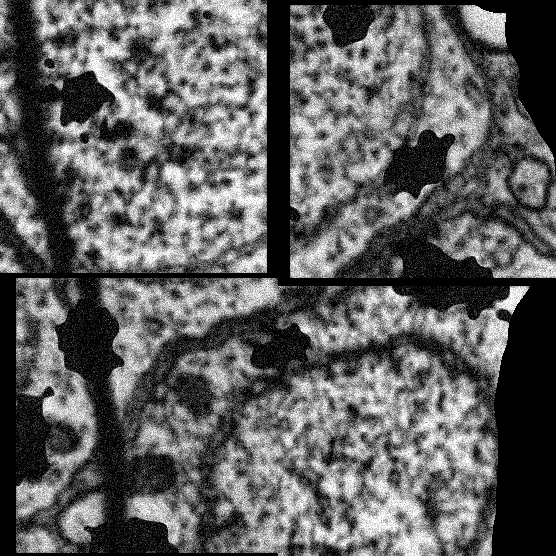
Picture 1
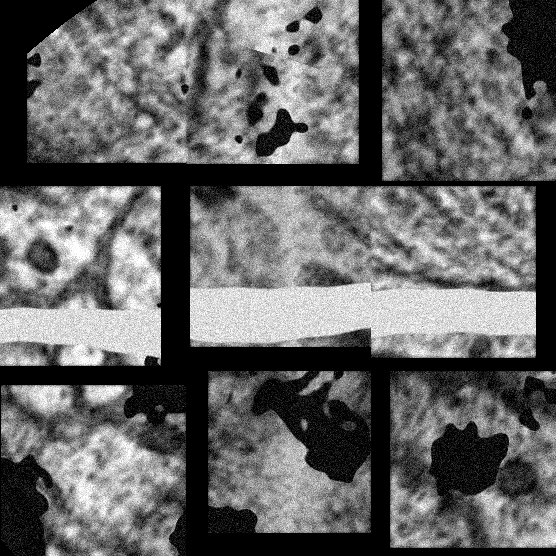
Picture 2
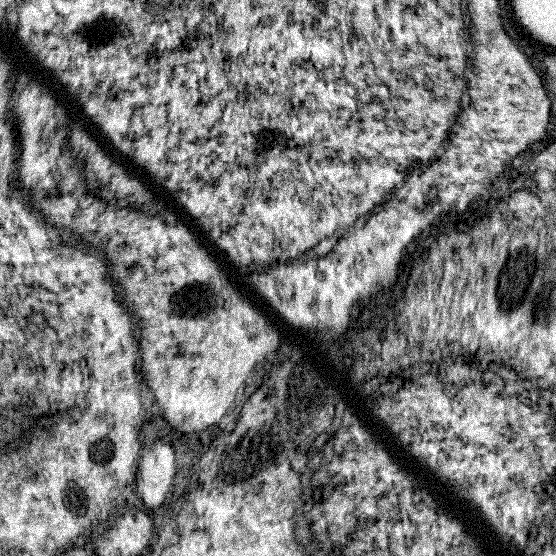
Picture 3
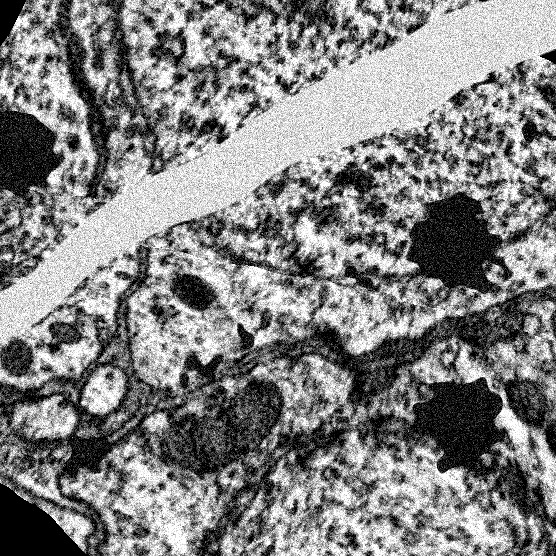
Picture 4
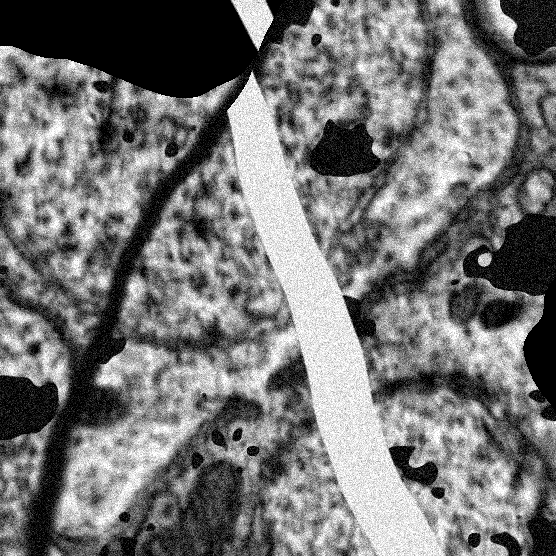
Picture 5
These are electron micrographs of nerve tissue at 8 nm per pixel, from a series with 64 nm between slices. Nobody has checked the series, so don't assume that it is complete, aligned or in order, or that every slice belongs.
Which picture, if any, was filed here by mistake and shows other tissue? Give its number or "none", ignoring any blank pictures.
none

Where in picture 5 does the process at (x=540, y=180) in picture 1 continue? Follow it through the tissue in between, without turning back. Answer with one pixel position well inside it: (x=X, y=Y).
(x=537, y=190)

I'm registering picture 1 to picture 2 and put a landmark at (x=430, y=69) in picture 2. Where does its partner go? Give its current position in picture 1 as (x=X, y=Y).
(x=154, y=88)

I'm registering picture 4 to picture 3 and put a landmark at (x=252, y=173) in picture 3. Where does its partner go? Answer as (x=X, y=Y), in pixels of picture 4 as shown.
(x=319, y=196)

